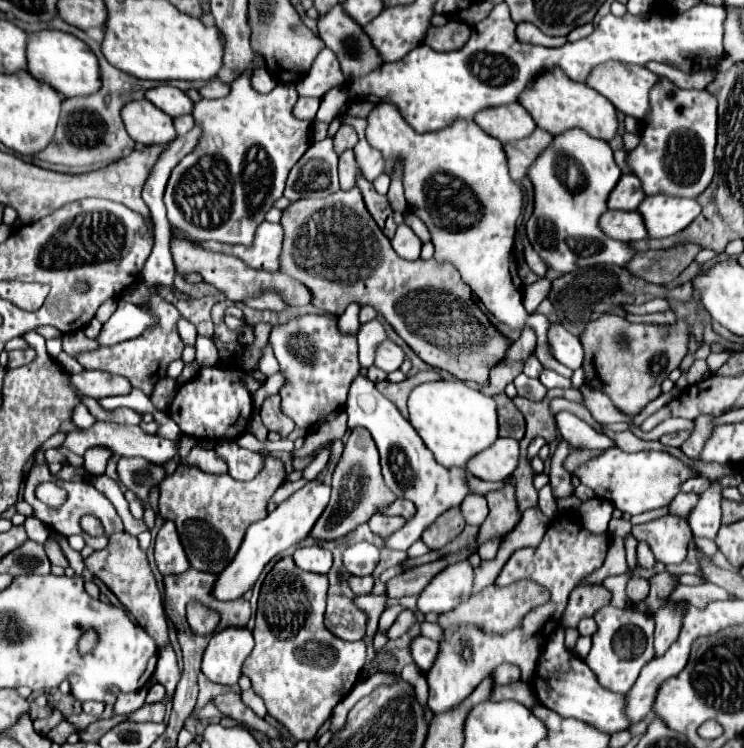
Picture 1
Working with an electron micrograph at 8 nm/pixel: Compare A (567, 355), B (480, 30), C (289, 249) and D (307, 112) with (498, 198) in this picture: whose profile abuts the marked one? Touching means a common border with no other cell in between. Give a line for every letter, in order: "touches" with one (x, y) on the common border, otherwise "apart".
A: touches (552, 352)
B: touches (413, 128)
C: touches (459, 274)
D: apart

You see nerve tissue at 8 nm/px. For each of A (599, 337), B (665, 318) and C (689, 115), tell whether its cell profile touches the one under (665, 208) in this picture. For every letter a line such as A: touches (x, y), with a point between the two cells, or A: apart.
A: apart
B: apart
C: touches (671, 195)

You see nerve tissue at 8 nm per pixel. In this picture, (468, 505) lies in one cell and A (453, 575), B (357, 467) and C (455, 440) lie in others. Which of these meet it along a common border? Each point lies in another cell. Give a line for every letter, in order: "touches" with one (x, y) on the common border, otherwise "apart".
A: apart
B: apart
C: apart

